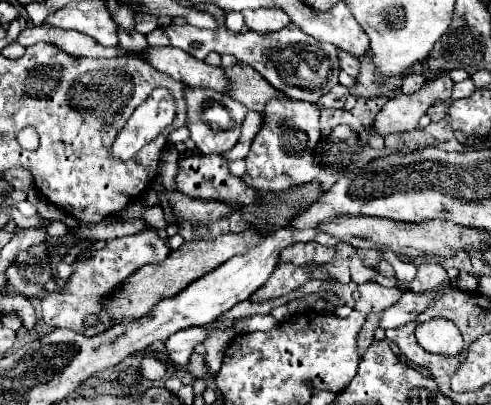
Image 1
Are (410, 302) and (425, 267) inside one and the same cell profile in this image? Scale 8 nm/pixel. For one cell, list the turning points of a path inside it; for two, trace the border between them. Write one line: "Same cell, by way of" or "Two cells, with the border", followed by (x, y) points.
Two cells, with the border (408, 290), (417, 293), (426, 290), (432, 291), (438, 289), (441, 286), (441, 283), (448, 279)

